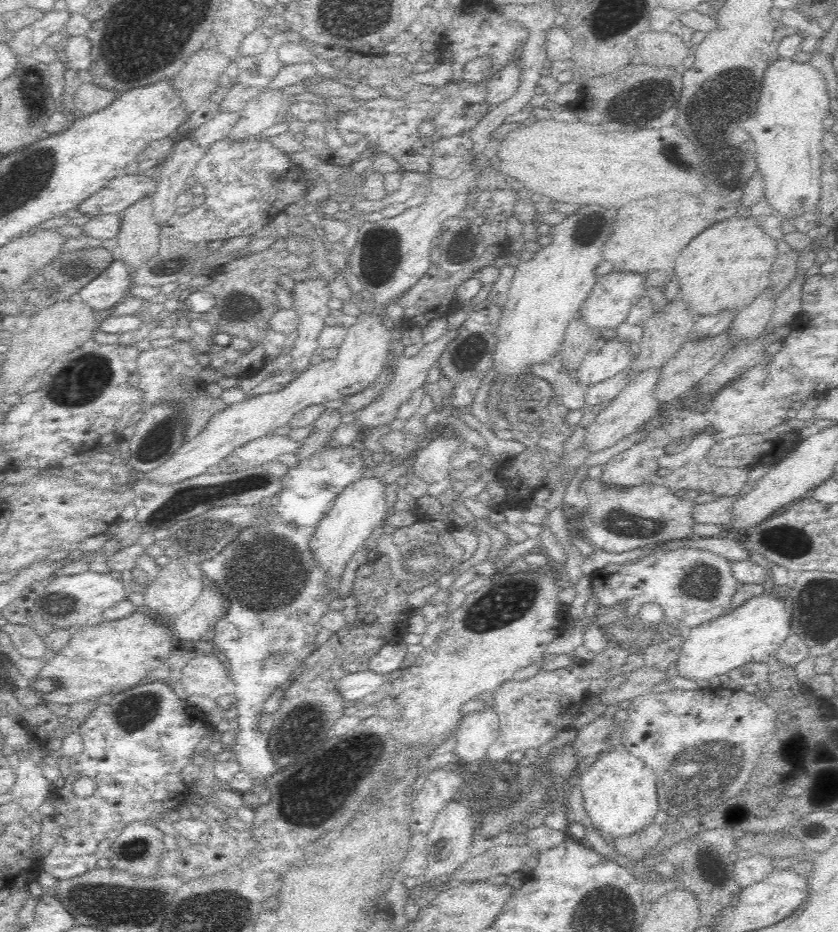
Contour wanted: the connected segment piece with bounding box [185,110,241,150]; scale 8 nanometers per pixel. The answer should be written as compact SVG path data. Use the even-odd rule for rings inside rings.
M219 110L216 117L205 122L201 127L185 130L188 136L194 137L205 150L218 140L227 138L232 127L240 120L241 111L226 112Z

